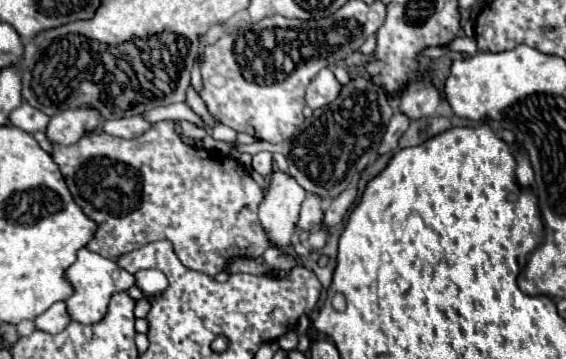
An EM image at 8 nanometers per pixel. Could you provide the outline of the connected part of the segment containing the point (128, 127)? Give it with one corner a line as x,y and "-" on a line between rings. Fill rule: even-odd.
141,116
135,118
123,118
123,120
107,120
107,124
103,124
101,132
119,136
119,138
137,138
143,132
147,132
153,124

